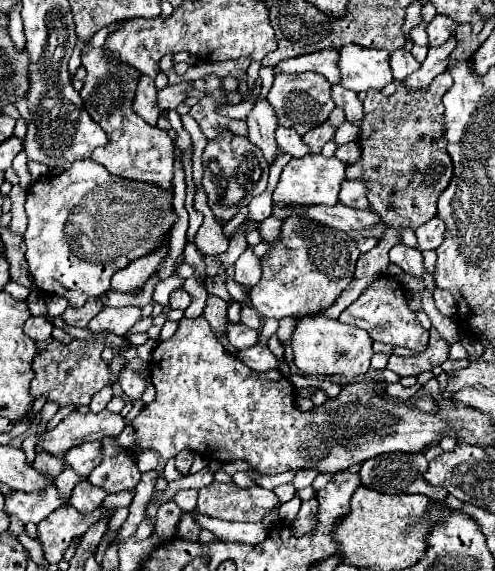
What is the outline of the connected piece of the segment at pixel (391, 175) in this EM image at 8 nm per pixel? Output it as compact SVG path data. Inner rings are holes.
M441 73L429 87L413 93L409 93L403 83L397 83L397 91L391 97L385 97L379 91L367 93L367 99L363 101L365 121L359 133L363 155L361 161L347 167L347 179L367 181L369 205L383 219L383 223L387 223L387 231L369 253L359 255L353 283L349 283L349 287L337 297L331 307L321 311L325 313L325 317L337 319L339 313L349 307L369 283L383 277L389 265L389 249L393 247L393 243L401 243L401 229L417 229L437 215L437 199L453 177L453 163L447 155L441 101L451 85L451 75Z

